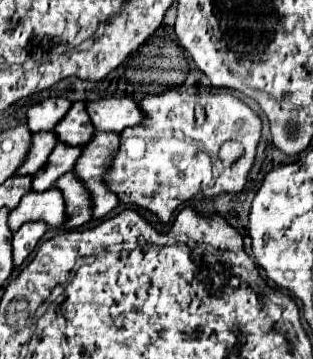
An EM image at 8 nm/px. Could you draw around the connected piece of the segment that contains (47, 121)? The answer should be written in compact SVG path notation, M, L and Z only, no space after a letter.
M48 97L40 103L34 103L26 111L26 125L30 133L38 131L52 131L56 121L64 117L64 113L70 109L70 101L64 97Z

